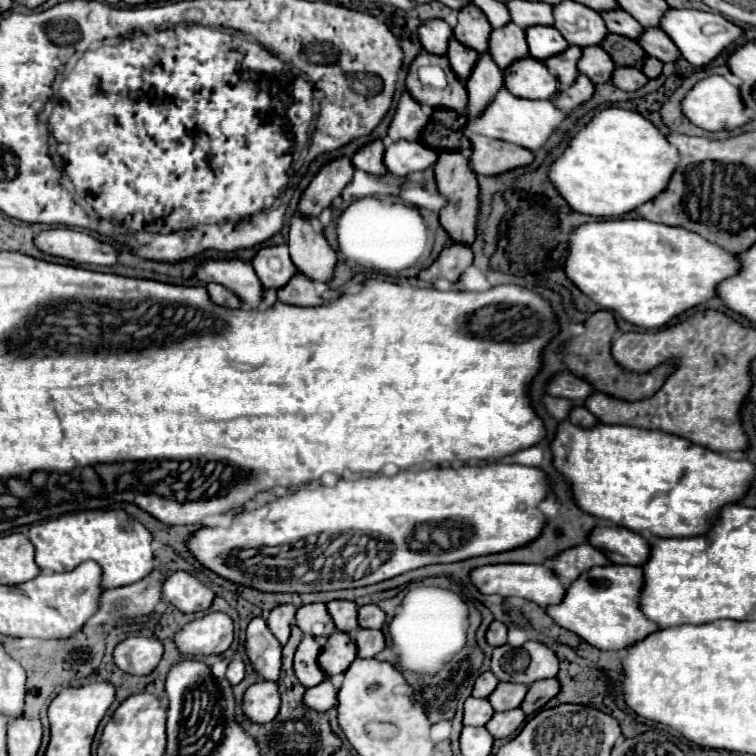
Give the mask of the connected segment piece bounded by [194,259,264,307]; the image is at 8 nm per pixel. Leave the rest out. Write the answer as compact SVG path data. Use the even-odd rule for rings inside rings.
M206 259L194 269L194 277L202 283L220 283L234 291L242 303L256 307L262 299L262 283L250 263L240 259Z

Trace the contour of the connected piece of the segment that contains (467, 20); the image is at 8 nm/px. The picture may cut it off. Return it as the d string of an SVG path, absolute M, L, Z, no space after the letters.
M466 5L458 11L458 25L454 27L454 37L462 43L472 47L474 51L486 51L486 41L492 33L492 25L488 23L486 15L476 5Z

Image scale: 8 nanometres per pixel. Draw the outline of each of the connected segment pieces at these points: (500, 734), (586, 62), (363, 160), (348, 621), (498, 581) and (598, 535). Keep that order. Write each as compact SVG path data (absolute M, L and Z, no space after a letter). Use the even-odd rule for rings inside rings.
M514 709L504 713L494 713L492 719L486 723L486 729L494 739L504 739L504 737L510 737L522 723L524 723L522 709Z
M598 45L582 49L582 57L578 61L578 71L584 73L594 85L610 81L610 75L614 69L616 69L614 61L610 61L610 55L606 51L602 51Z
M376 139L376 141L370 141L366 143L364 147L360 147L356 151L356 155L352 157L352 163L366 171L366 173L372 173L372 175L384 175L386 173L386 167L382 163L382 155L384 155L384 145L382 145L382 139Z
M330 601L326 607L328 607L328 613L334 621L336 631L352 633L354 629L358 629L358 623L356 623L358 607L352 601Z
M494 563L494 565L482 565L470 571L470 581L474 587L484 595L502 595L502 597L522 597L534 603L540 603L540 607L550 605L554 601L562 599L562 585L560 581L546 569L546 565L528 565L528 563Z
M594 527L588 535L588 543L600 549L608 561L620 565L642 565L650 555L650 543L624 527Z

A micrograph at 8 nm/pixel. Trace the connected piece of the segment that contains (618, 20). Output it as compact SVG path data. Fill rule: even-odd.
M606 9L600 11L600 15L610 33L622 33L624 37L634 39L638 39L638 33L642 33L642 25L638 25L638 21L634 21L634 17L630 17L624 9Z

